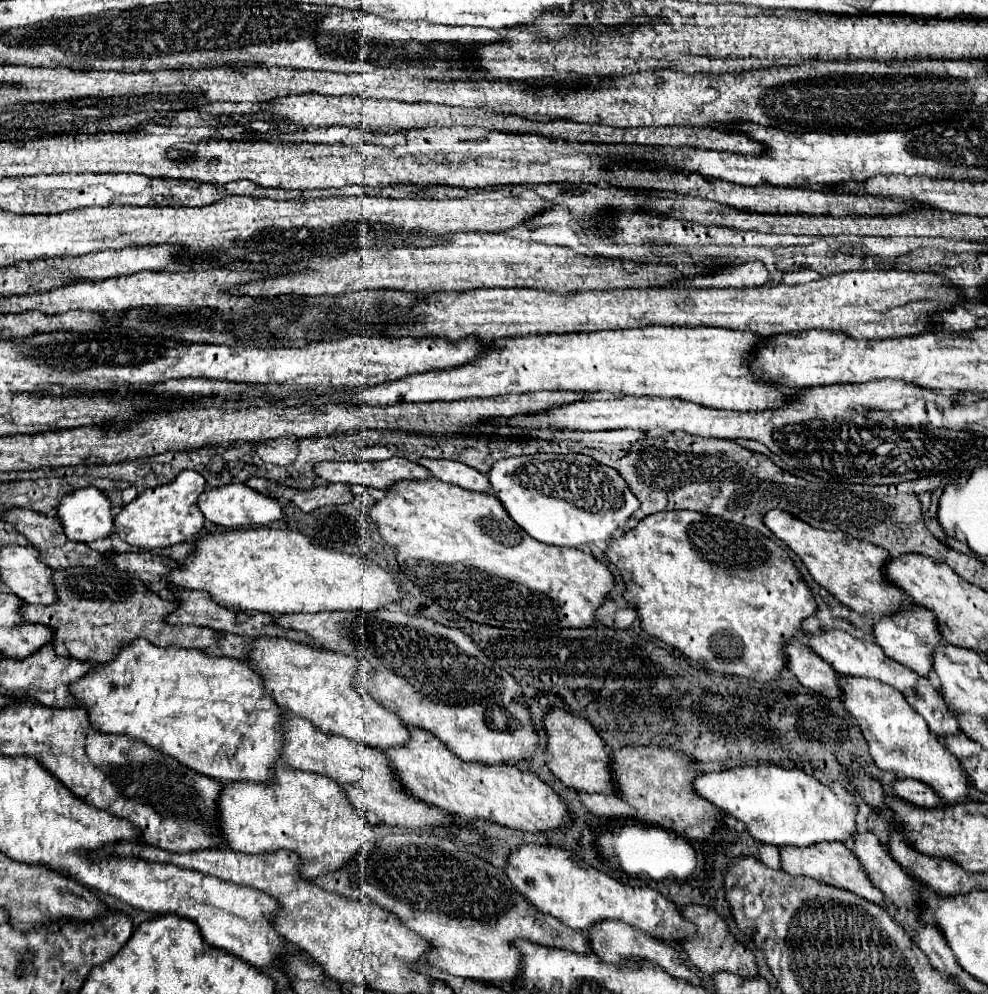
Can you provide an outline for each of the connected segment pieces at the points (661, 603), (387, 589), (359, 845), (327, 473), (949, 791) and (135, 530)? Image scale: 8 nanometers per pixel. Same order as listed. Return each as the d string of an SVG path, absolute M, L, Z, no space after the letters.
M672 510L646 516L638 522L638 528L616 538L606 556L628 584L624 598L640 612L642 630L714 672L774 682L786 670L782 644L802 632L802 622L818 610L798 566L774 540L754 528L700 512Z
M258 528L258 530L228 530L208 534L194 542L196 552L182 564L180 570L172 570L168 580L176 586L188 590L204 590L212 596L214 602L222 604L224 608L234 610L258 610L268 614L294 614L294 612L336 612L336 610L368 610L376 612L386 608L388 604L404 600L398 582L376 562L368 560L366 556L356 554L342 554L336 550L326 550L314 546L306 536L300 532L290 530L272 530L272 528Z
M278 766L274 784L234 782L222 788L220 828L228 848L246 854L290 850L300 856L302 874L318 878L340 870L360 852L374 850L378 840L374 828L348 800L346 790L322 774Z
M390 458L382 462L366 462L366 460L352 460L352 462L320 462L314 466L314 472L326 482L342 482L342 484L364 484L378 490L388 490L396 482L404 480L426 480L430 472L416 462L406 458Z
M842 676L840 684L844 690L842 702L846 704L846 710L858 720L870 754L880 770L894 772L896 776L918 778L920 782L934 788L942 804L952 806L968 800L970 778L966 776L966 772L962 772L958 758L950 754L950 750L946 750L946 746L928 730L926 720L918 716L918 712L914 712L910 704L906 704L906 698L898 690L878 680L850 676Z
M184 470L170 484L146 490L134 502L126 504L114 518L114 532L124 542L146 550L162 550L180 542L194 542L204 528L204 516L196 504L204 490L206 480L202 480L202 474Z

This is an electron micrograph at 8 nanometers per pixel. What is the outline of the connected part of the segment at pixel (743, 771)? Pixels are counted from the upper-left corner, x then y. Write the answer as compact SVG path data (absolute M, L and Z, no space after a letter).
M750 764L750 766L738 766L724 772L712 772L712 774L700 774L694 780L696 792L722 808L726 814L742 820L748 828L748 832L766 844L774 846L810 846L818 842L848 842L854 838L856 832L856 814L858 806L856 802L844 802L840 800L828 784L822 784L812 774L806 774L804 770L796 766L776 766L776 764Z

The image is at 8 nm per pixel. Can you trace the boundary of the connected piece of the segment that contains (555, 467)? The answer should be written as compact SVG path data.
M530 454L518 458L506 458L492 466L490 484L494 496L502 502L510 518L526 530L532 538L552 544L552 546L584 546L592 542L610 542L612 534L622 530L622 524L630 520L630 516L638 510L638 498L630 492L626 480L606 466L598 464L594 458L586 454Z

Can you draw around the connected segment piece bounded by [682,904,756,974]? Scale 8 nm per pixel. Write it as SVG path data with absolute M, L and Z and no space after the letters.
M692 904L692 906L686 906L682 908L682 916L688 918L690 922L694 922L698 926L698 936L692 936L692 938L686 938L682 940L682 946L690 958L690 962L704 974L718 974L718 972L732 972L732 974L738 974L738 966L756 966L756 958L754 954L742 944L738 942L732 932L728 930L728 924L726 920L712 908L706 908L706 906L698 906L698 904Z

